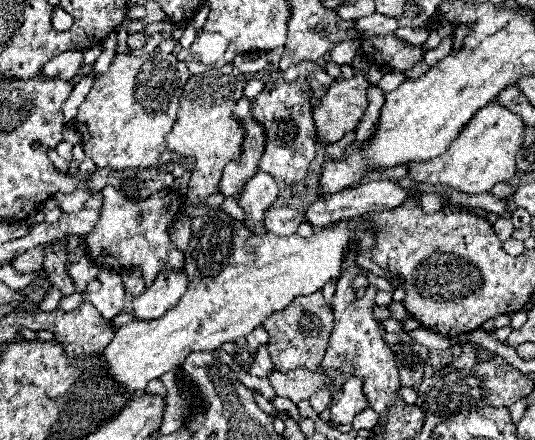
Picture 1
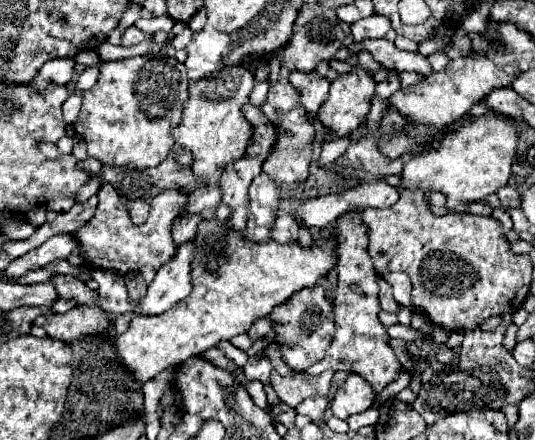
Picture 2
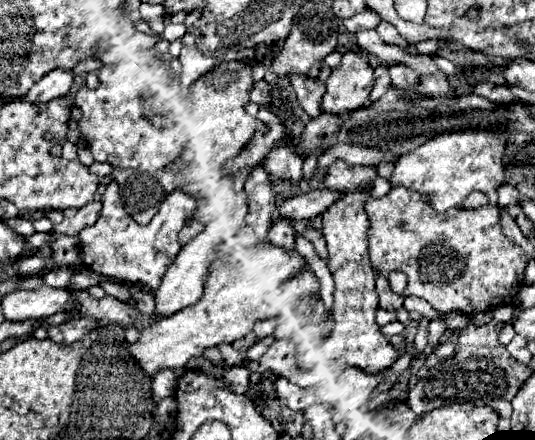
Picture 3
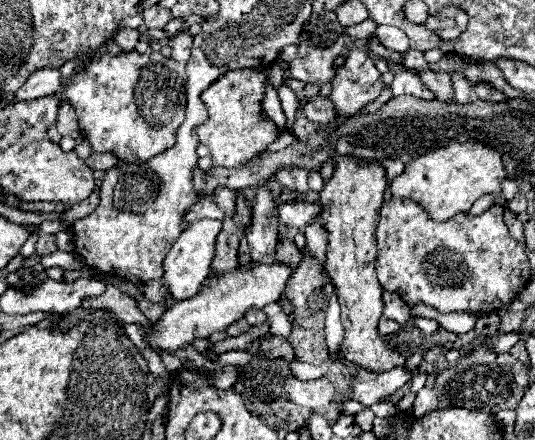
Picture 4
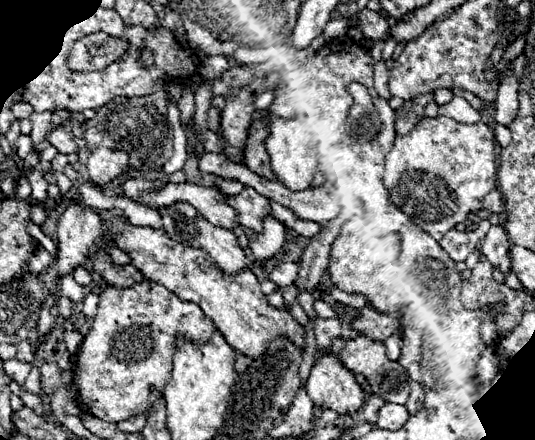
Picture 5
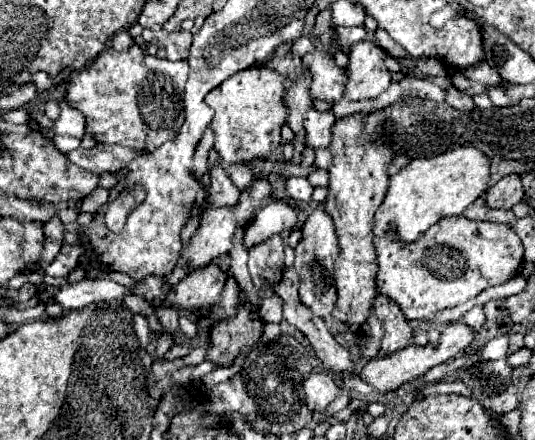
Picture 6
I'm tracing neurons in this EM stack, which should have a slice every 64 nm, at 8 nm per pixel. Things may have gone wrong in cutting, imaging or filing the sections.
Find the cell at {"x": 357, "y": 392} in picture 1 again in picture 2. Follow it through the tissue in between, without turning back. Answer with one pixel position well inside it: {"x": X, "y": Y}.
{"x": 355, "y": 396}

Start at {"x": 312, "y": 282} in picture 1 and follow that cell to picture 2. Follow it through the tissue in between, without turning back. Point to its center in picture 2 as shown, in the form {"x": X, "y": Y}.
{"x": 235, "y": 283}

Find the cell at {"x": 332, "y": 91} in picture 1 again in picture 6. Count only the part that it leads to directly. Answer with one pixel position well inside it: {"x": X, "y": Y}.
{"x": 366, "y": 77}

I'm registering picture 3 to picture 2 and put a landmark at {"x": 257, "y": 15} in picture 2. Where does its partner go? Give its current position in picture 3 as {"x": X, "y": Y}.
{"x": 252, "y": 9}

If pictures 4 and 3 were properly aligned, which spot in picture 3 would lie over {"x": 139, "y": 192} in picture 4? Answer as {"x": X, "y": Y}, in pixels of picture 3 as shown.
{"x": 144, "y": 198}

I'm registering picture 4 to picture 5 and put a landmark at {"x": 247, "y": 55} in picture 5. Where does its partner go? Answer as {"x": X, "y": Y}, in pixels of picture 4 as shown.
{"x": 145, "y": 342}

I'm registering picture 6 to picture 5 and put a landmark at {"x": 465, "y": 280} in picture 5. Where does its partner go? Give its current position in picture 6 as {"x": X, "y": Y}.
{"x": 203, "y": 17}

